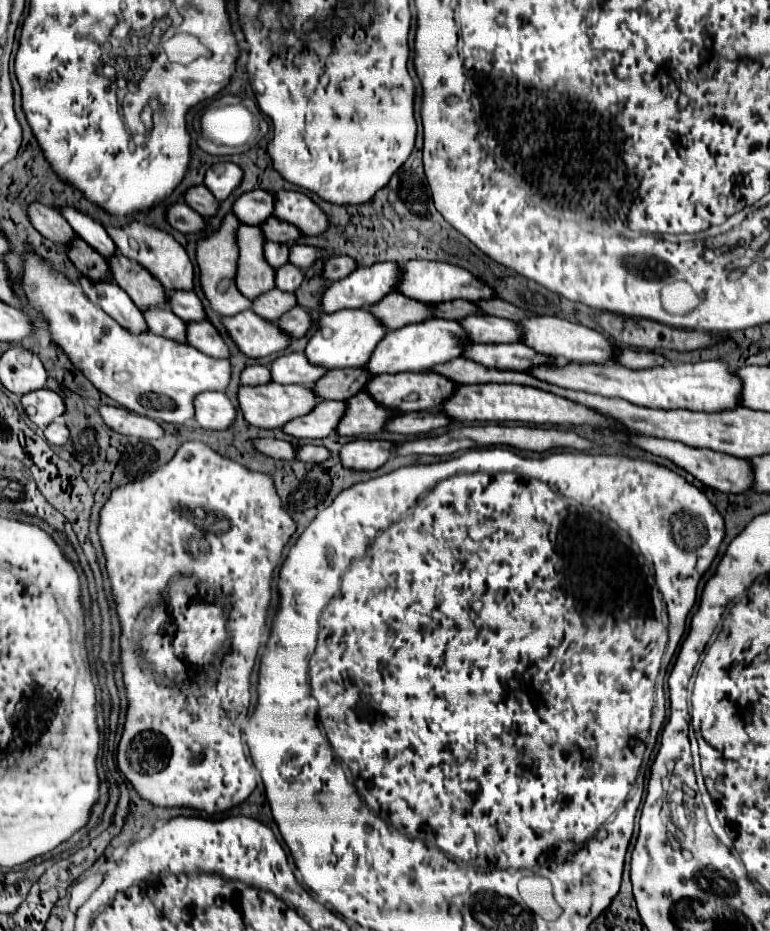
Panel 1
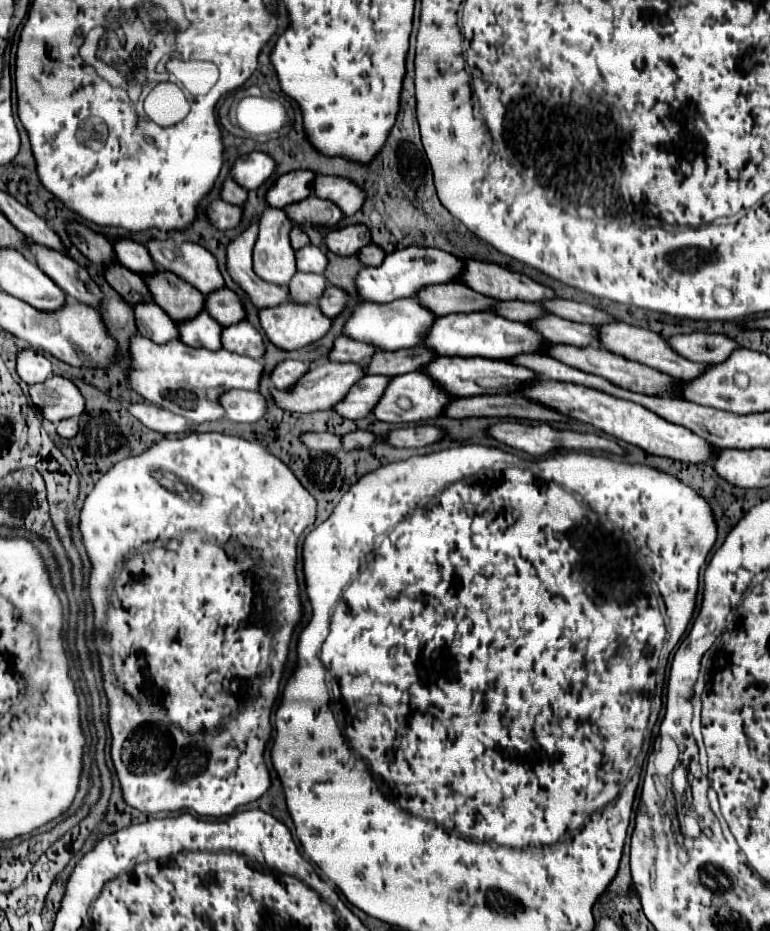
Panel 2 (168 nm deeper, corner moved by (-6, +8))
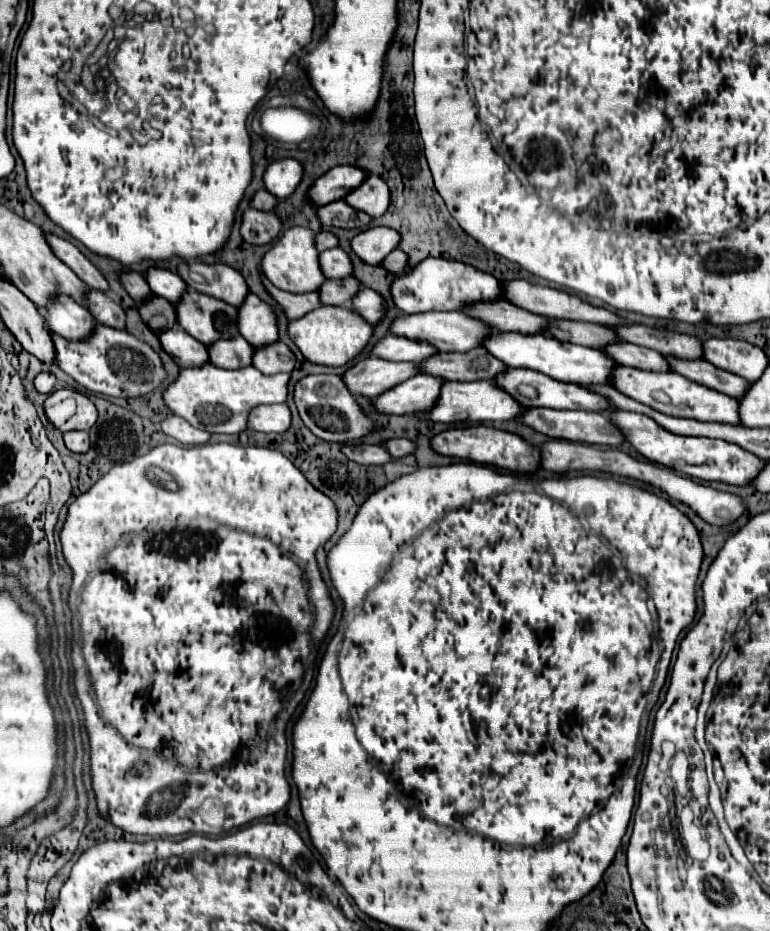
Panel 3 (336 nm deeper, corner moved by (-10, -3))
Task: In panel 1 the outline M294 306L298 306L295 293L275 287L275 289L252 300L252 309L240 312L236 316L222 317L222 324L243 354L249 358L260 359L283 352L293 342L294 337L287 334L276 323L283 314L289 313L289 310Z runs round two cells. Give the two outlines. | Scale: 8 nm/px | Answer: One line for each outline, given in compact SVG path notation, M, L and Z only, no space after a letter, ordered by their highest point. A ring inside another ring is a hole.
M277 287L252 300L253 312L275 323L283 314L289 313L294 306L298 306L295 293L280 290Z
M252 309L240 312L240 314L236 316L222 317L222 324L235 342L235 345L240 348L243 354L249 356L249 358L260 359L283 352L285 348L289 347L294 339L294 337L287 334L285 330L281 329L278 324L261 318L261 316L253 312Z

